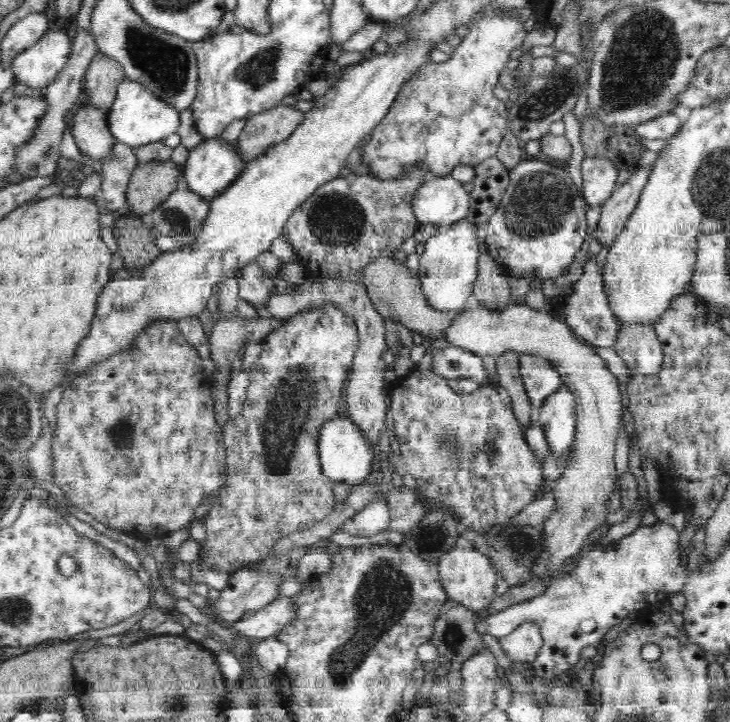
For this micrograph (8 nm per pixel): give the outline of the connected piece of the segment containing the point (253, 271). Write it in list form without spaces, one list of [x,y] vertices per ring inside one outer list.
[[[256,260],[243,266],[240,276],[237,278],[236,294],[255,308],[261,309],[266,304],[266,299],[274,296],[272,295],[274,277],[264,271]]]

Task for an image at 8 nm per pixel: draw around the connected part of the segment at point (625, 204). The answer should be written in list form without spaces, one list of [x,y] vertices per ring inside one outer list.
[[[646,165],[635,168],[634,174],[627,182],[617,186],[612,196],[601,206],[597,229],[590,236],[596,238],[606,250],[610,250],[612,242],[616,240],[616,236],[634,212],[652,167],[653,165]]]

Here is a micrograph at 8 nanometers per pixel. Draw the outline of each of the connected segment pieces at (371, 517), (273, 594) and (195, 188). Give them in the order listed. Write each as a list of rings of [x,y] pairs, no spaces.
[[[379,495],[372,500],[372,504],[364,506],[351,519],[344,521],[338,532],[346,532],[350,540],[365,540],[388,530],[390,523],[389,506],[386,499]]]
[[[240,570],[231,576],[228,586],[221,590],[219,599],[211,602],[218,621],[228,628],[242,620],[246,610],[260,610],[277,598],[278,574],[260,574]]]
[[[220,137],[204,138],[195,148],[188,150],[188,158],[182,169],[184,187],[210,202],[222,194],[245,168],[245,160],[236,153],[235,144],[222,141]]]

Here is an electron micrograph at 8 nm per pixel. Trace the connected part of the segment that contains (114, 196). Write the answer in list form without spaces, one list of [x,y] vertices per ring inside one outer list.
[[[115,141],[112,156],[102,162],[103,181],[98,197],[106,200],[106,207],[117,215],[125,209],[125,191],[130,176],[139,165],[133,146]]]

